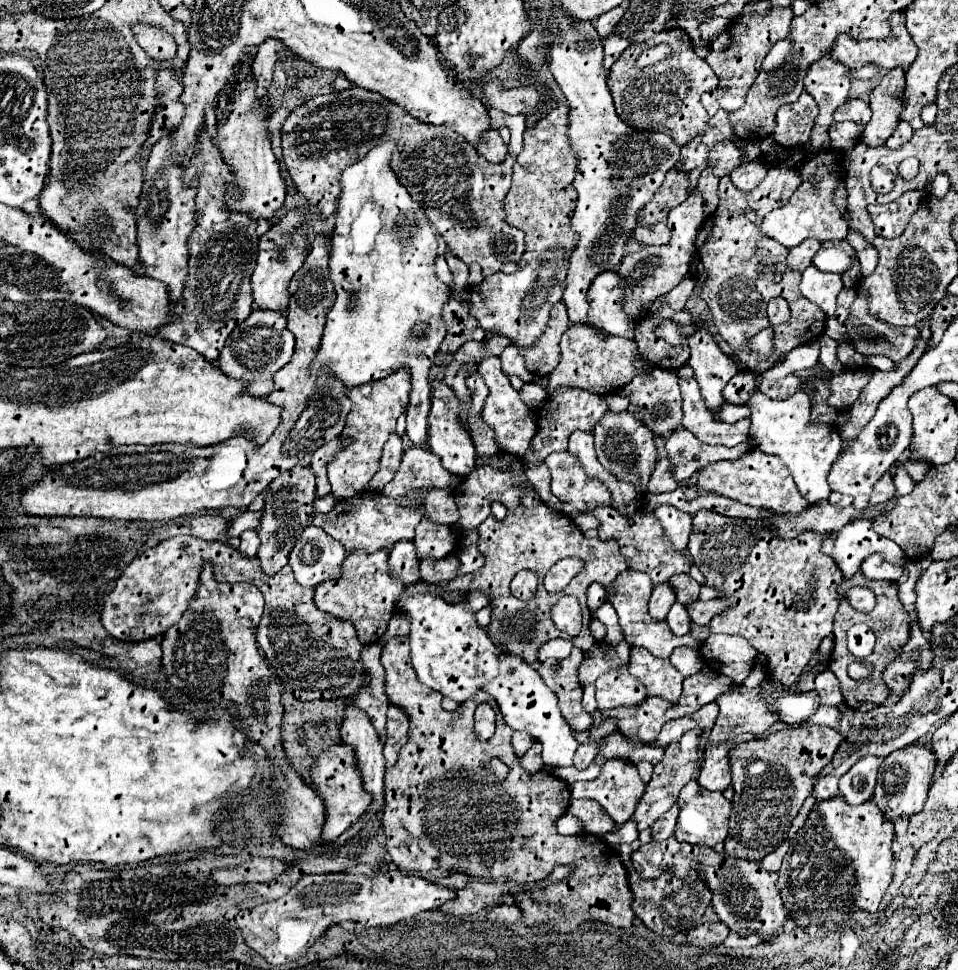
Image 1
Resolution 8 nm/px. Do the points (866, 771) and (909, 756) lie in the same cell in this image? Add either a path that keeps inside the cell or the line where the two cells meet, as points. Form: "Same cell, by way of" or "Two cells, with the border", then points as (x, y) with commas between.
Two cells, with the border (872, 800), (875, 791), (875, 786), (877, 783), (878, 769), (881, 765), (882, 759)

